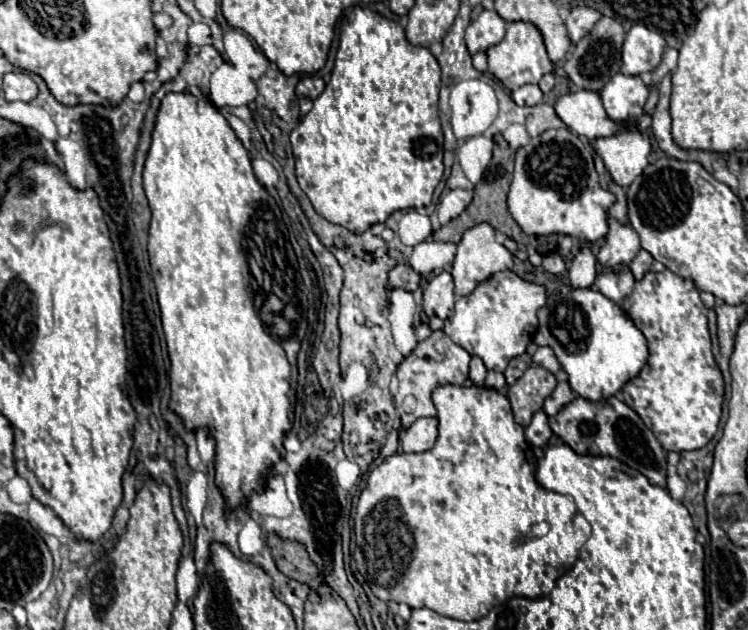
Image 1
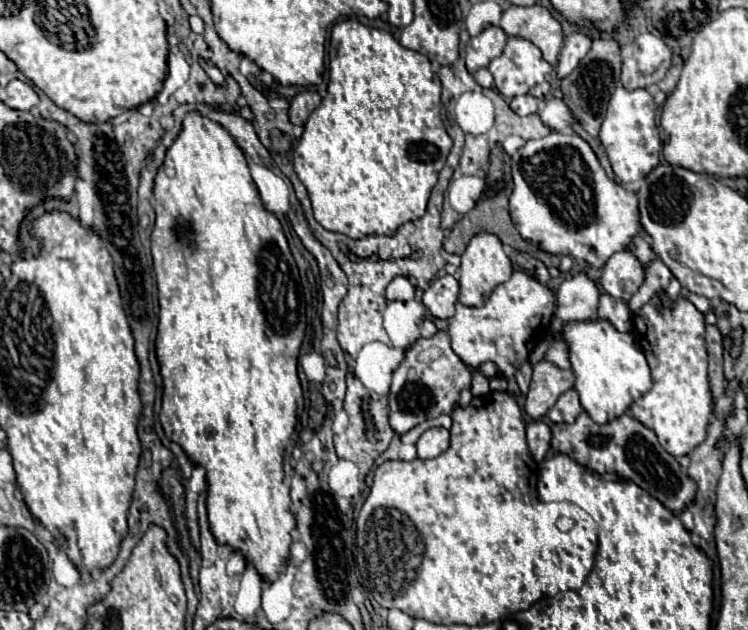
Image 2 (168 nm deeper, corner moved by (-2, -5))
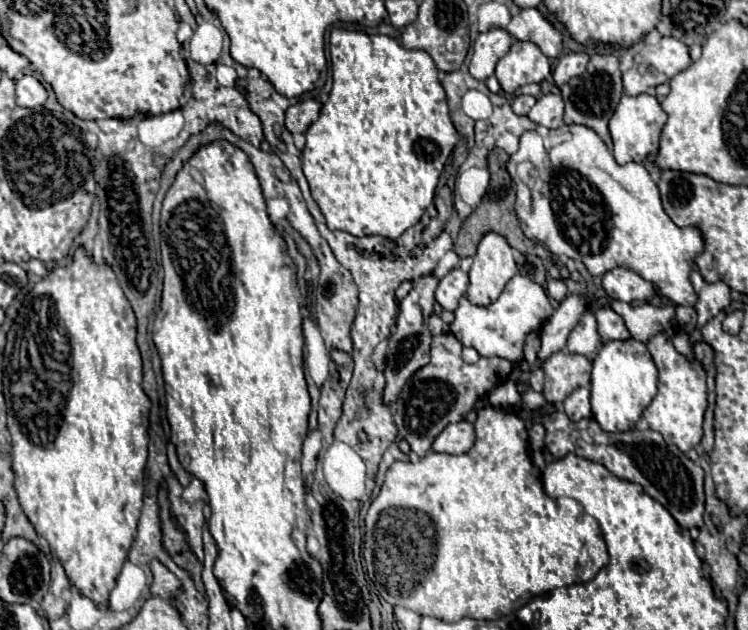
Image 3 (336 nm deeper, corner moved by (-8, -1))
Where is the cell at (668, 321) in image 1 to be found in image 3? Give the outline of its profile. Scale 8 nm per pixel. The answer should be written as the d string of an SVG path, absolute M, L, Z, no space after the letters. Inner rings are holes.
M658 333L648 341L648 351L658 367L660 381L658 381L658 395L650 403L650 407L644 411L644 419L648 421L650 429L658 431L664 441L676 445L680 451L688 451L692 447L700 445L702 439L702 419L706 411L706 371L698 361L688 361L682 357L670 337L666 333Z

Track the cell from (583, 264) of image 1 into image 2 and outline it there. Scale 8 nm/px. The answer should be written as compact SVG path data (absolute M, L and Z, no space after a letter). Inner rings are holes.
M584 271L566 279L556 293L558 311L550 327L554 329L554 325L562 325L562 321L584 321L586 317L594 317L598 297L600 291L596 283Z

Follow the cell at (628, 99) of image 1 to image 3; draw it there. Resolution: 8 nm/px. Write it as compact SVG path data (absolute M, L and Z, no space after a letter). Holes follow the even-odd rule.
M646 93L636 95L636 97L622 95L620 105L616 107L616 111L614 111L612 119L610 119L610 133L612 133L612 141L614 141L614 157L616 157L616 161L620 165L624 165L628 161L640 163L646 157L654 155L664 123L666 123L666 113L662 111L656 97L646 95Z

